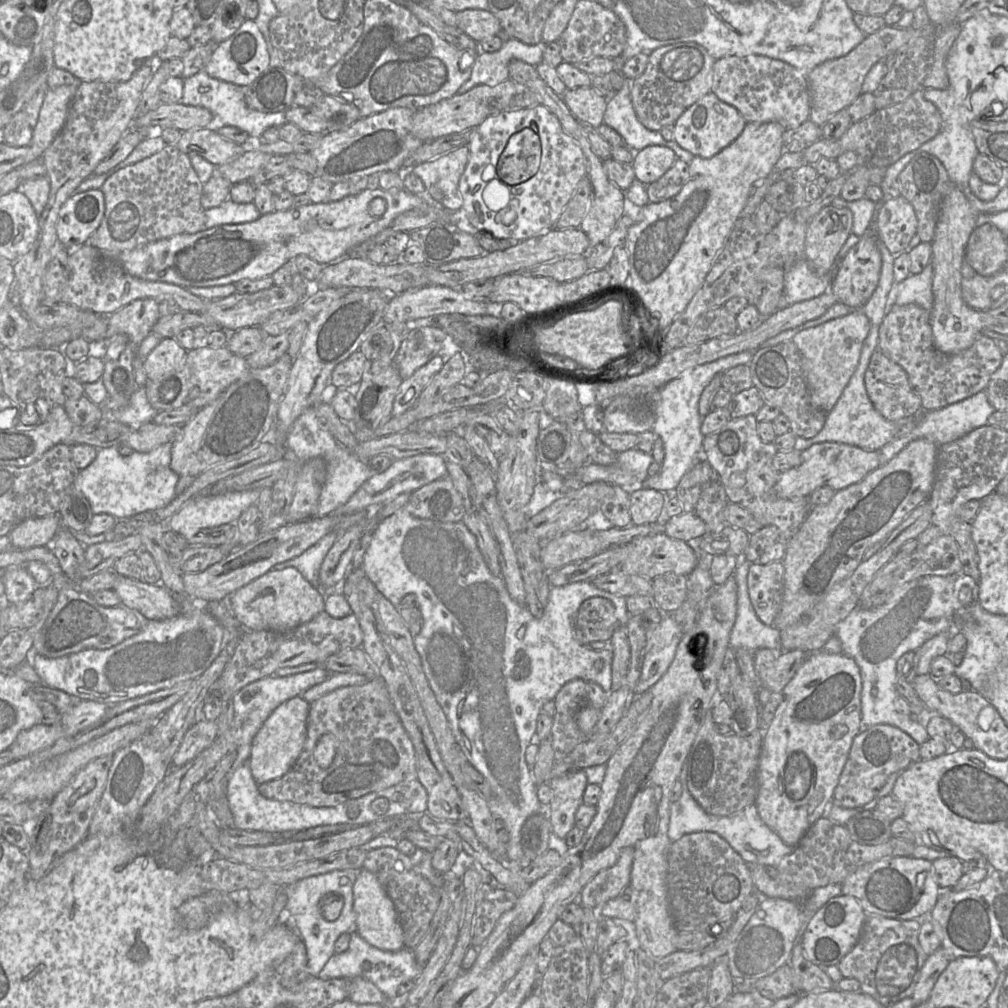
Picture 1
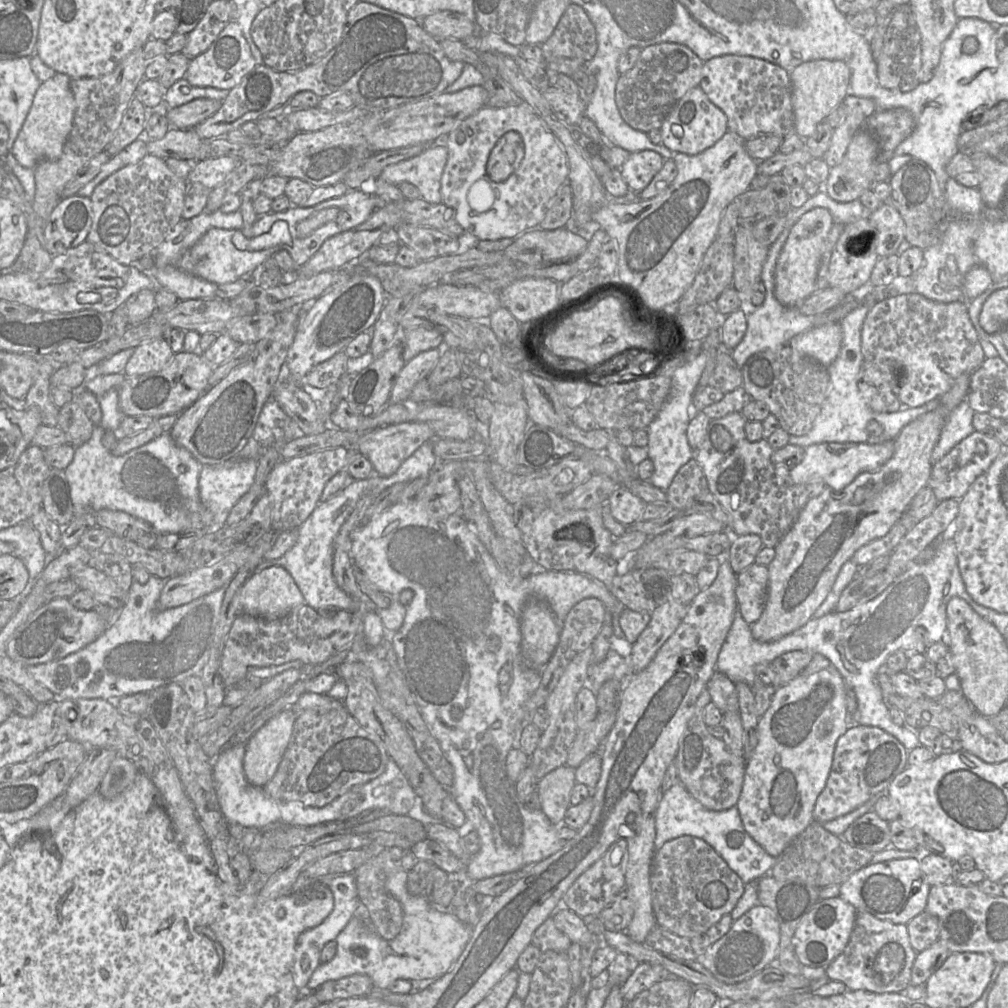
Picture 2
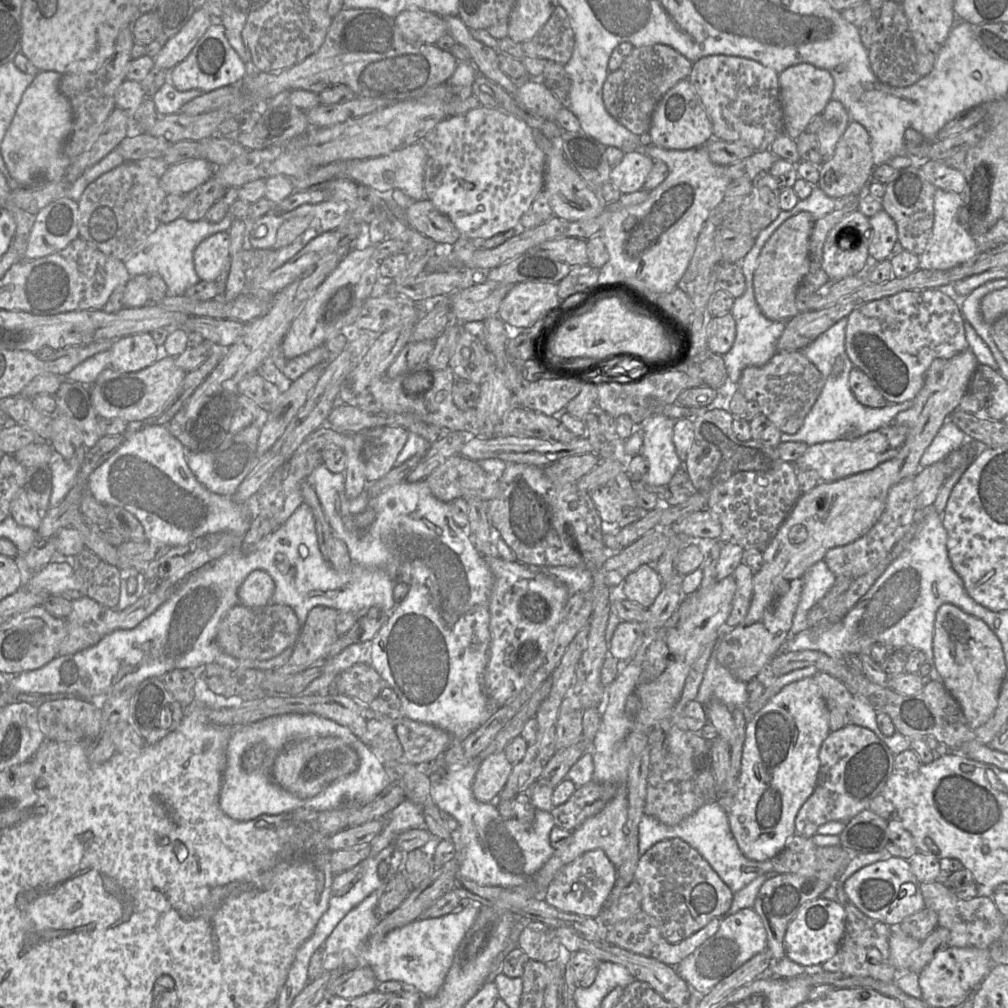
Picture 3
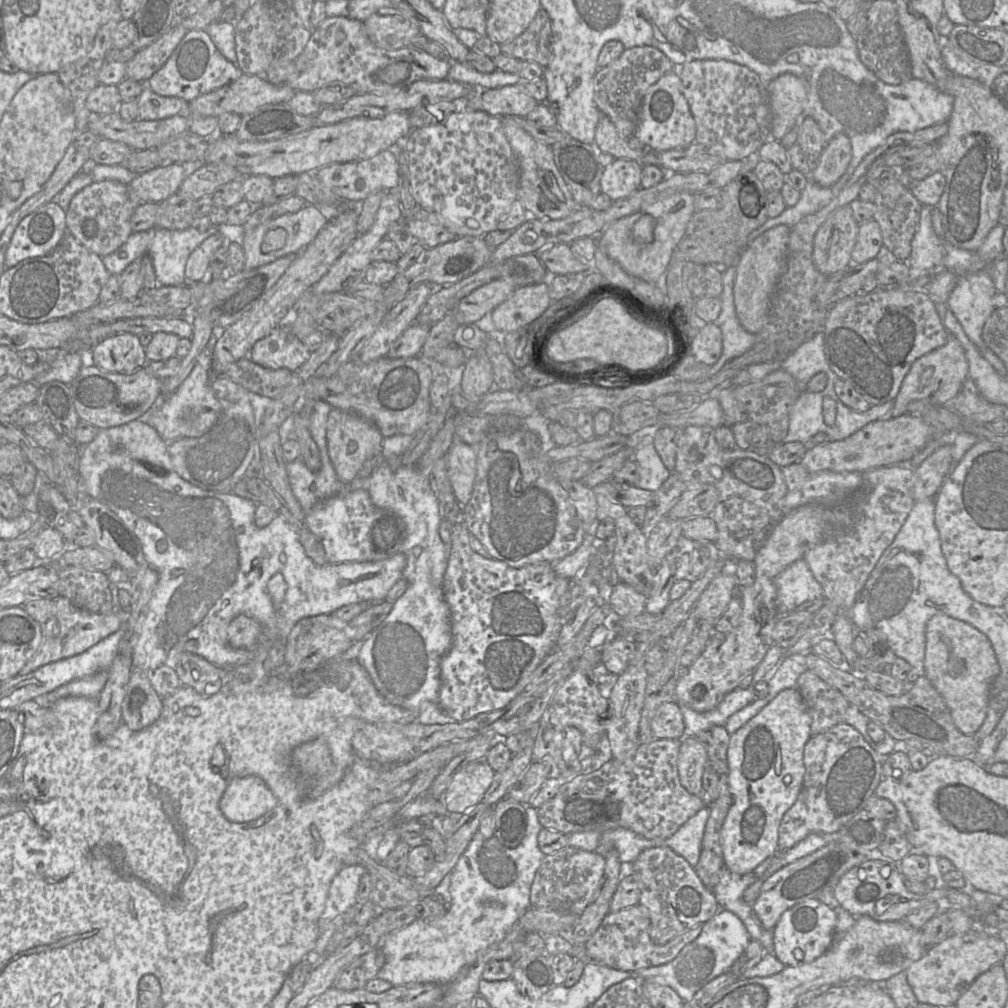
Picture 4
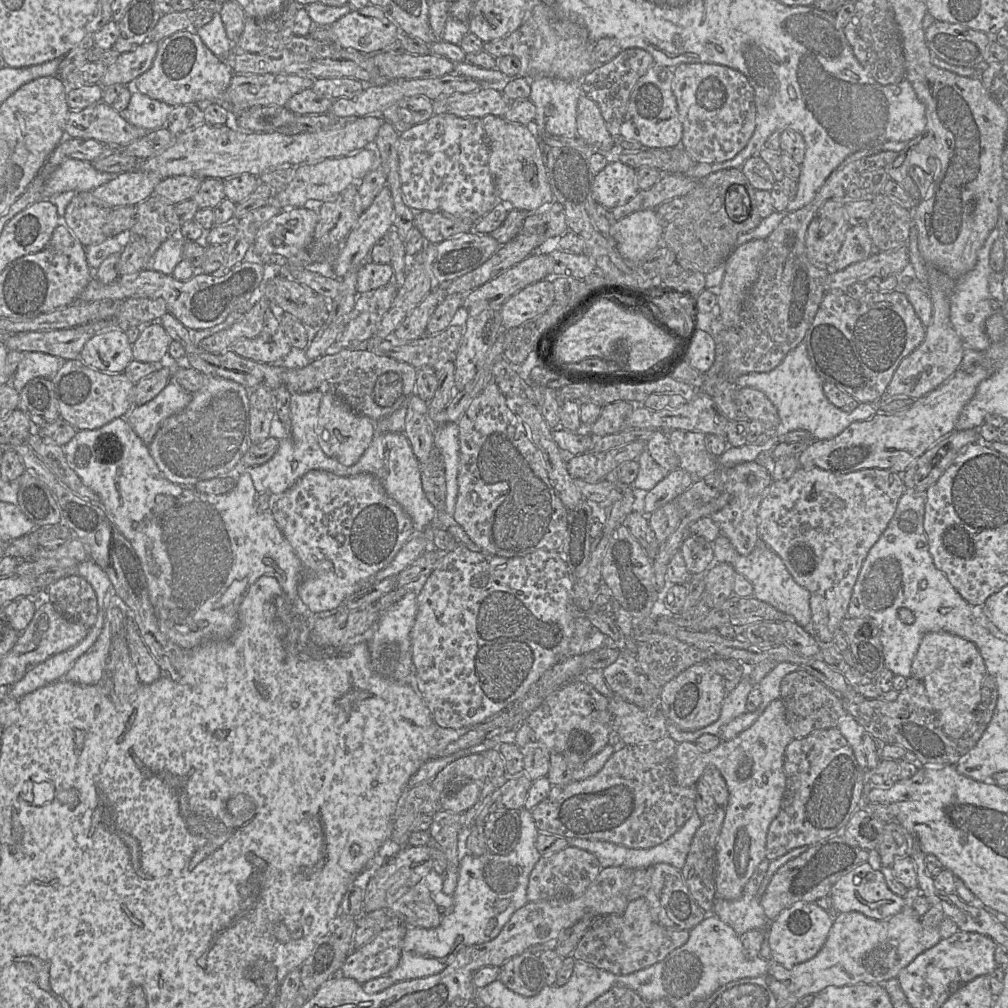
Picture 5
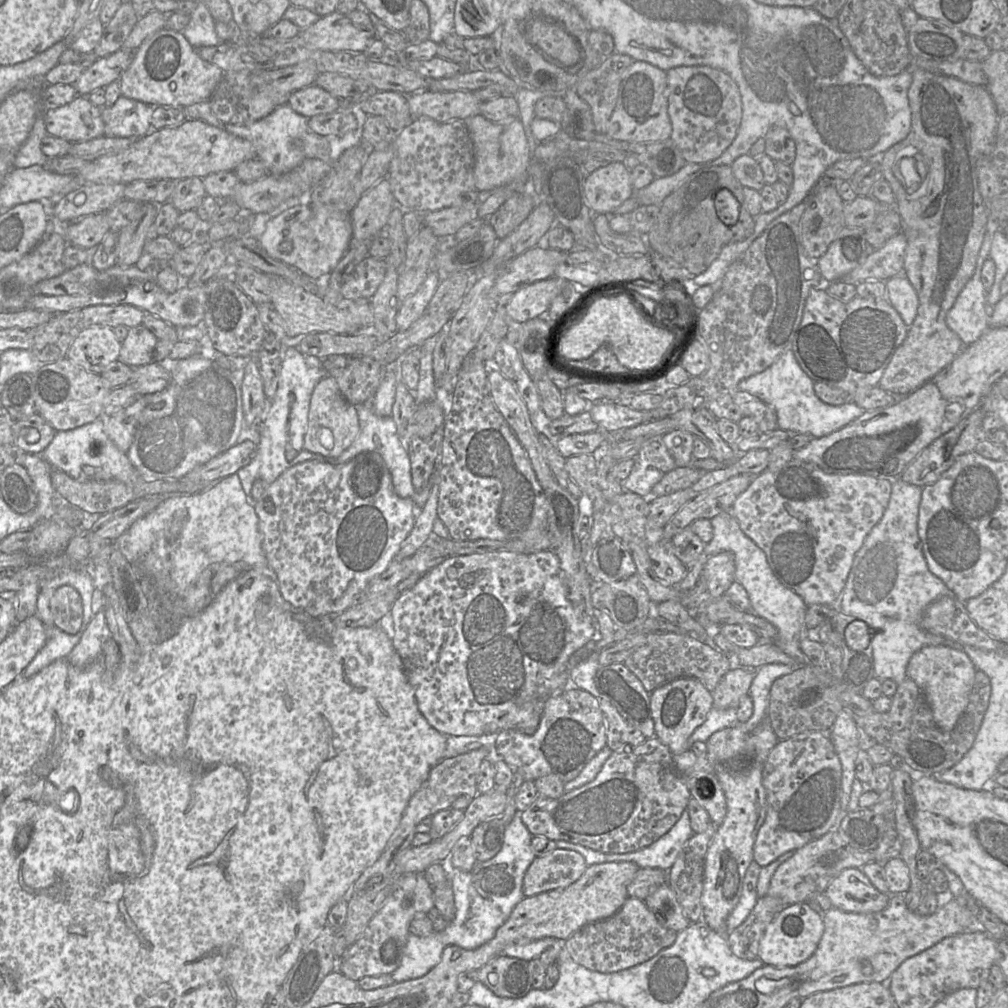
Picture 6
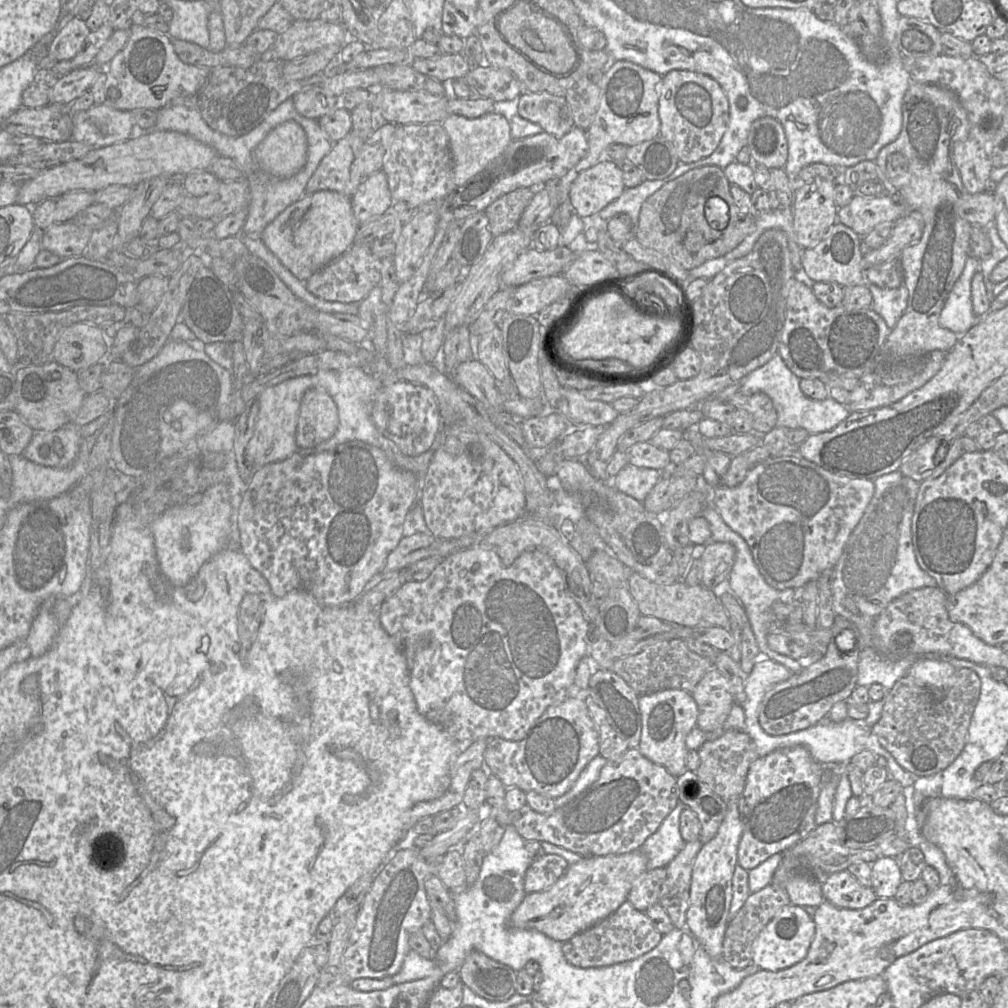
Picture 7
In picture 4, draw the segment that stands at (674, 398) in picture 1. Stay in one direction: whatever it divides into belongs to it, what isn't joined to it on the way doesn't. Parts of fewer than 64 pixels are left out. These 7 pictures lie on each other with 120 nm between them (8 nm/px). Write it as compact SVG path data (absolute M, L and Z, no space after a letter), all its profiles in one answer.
M643 428L643 437L633 451L633 458L639 464L639 479L634 483L639 488L656 491L670 477L672 472L666 468L654 447L654 430Z

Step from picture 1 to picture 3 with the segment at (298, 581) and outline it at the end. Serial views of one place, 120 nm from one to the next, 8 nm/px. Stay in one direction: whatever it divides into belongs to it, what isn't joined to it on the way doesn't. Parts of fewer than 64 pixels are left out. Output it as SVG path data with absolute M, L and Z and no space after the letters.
M263 570L250 573L238 590L239 604L258 608L271 603L275 592L275 583L272 577Z

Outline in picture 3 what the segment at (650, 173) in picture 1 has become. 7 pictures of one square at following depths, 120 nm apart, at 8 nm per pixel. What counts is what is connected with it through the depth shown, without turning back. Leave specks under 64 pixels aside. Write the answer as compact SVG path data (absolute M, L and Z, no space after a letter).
M626 152L622 161L610 172L610 182L622 193L630 194L644 188L655 161L639 152Z

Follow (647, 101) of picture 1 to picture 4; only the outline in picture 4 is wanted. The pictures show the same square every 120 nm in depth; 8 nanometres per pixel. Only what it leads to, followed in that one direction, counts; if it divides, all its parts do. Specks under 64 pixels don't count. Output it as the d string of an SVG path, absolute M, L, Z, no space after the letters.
M653 46L625 49L621 56L604 68L599 68L593 78L593 98L600 112L606 114L625 139L635 135L643 99L649 88L663 75L674 71L675 65Z

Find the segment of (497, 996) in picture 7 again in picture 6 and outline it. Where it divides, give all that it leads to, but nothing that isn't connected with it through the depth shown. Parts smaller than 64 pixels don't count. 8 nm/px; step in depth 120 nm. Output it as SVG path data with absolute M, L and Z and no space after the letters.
M499 955L478 969L479 981L498 996L523 997L532 989L528 965L526 960Z

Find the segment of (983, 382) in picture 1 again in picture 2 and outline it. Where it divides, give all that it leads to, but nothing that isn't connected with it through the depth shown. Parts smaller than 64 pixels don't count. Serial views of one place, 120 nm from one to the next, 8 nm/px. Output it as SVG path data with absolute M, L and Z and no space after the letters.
M918 293L900 294L872 303L861 329L861 352L864 361L873 362L885 375L903 407L919 407L939 399L961 374L971 375L986 359L970 321L967 303L933 301Z

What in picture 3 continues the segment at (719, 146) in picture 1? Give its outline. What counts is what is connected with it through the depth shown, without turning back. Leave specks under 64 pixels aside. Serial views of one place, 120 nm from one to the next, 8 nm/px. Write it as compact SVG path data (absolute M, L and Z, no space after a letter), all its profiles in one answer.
M688 79L679 81L658 103L648 131L655 146L667 150L689 150L703 146L713 137L713 125L706 109Z

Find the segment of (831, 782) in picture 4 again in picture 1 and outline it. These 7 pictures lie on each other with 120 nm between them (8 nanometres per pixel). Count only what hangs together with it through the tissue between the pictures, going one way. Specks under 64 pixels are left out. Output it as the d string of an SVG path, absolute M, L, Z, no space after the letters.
M878 724L860 731L853 739L831 804L843 808L862 807L875 798L890 775L902 772L919 759L920 745L895 726Z

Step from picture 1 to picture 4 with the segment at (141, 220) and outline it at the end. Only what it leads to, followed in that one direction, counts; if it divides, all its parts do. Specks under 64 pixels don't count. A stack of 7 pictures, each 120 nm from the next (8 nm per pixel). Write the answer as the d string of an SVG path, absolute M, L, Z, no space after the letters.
M114 180L92 182L72 198L66 212L67 231L90 251L101 257L106 256L121 247L127 238L133 233L130 219L136 206L135 202L130 198L127 184Z

